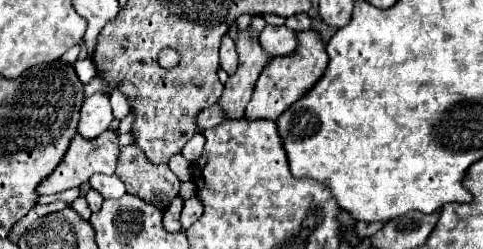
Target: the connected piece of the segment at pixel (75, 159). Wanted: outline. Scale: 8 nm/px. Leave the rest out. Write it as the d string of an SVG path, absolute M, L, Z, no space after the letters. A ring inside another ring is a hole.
M105 131L103 135L99 135L97 139L83 139L81 135L75 135L71 139L71 145L67 147L65 155L63 155L63 161L55 167L53 173L49 173L43 183L39 183L39 195L57 195L65 189L71 189L71 187L79 187L81 183L87 183L91 175L95 173L105 173L105 175L111 175L115 173L115 167L117 167L117 161L119 161L119 149L117 149L117 133L115 131Z

